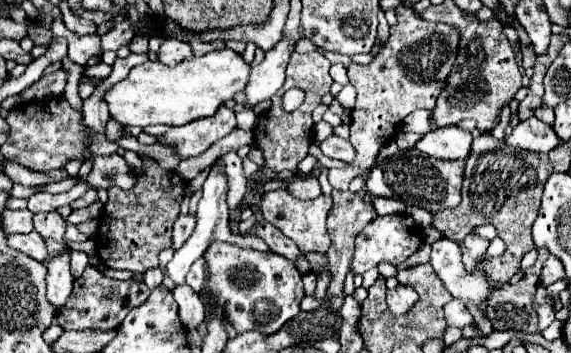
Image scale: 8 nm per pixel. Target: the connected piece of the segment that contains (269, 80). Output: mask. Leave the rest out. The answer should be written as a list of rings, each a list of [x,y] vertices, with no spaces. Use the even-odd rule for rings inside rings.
[[[280,39],[272,51],[266,51],[264,61],[252,67],[248,85],[244,89],[246,109],[254,109],[260,101],[270,99],[284,85],[284,71],[290,59],[288,47],[290,43],[286,39]]]

